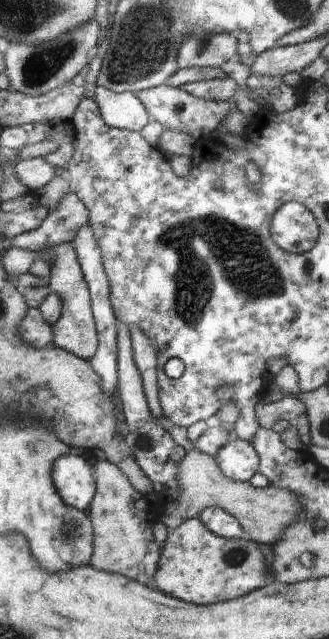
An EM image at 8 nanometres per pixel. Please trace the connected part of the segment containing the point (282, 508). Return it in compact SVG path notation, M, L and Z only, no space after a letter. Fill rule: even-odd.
M192 449L179 462L179 486L181 494L177 500L168 503L160 522L170 531L178 528L185 520L198 518L199 512L207 506L215 506L231 514L242 527L246 537L258 544L277 544L283 530L289 528L299 514L303 504L299 494L268 485L266 488L254 488L250 482L237 482L225 477L218 468L215 457Z

